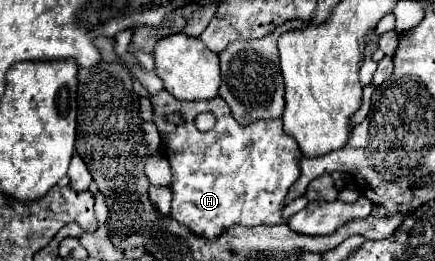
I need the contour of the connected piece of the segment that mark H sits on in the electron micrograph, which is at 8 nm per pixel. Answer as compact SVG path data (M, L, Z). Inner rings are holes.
M160 91L150 101L154 105L154 123L166 139L162 153L168 155L172 165L170 189L176 189L172 199L174 219L210 239L234 224L254 227L284 223L284 199L290 185L298 179L298 159L302 153L296 141L284 135L282 119L240 125L220 97L210 101L178 101L168 91ZM202 111L216 115L214 129L206 133L194 127L194 117ZM168 115L180 115L184 123L174 125L166 121Z

